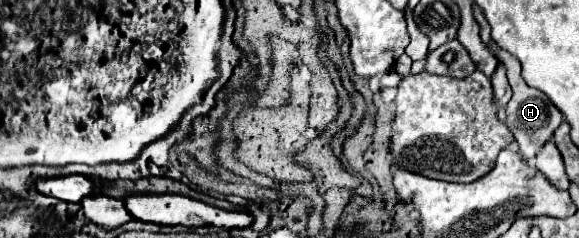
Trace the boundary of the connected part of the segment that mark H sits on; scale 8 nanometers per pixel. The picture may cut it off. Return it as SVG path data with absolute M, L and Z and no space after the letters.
M492 42L488 44L488 50L504 64L506 76L508 76L508 82L510 82L510 88L512 88L512 98L506 104L506 126L508 126L508 130L512 130L512 136L518 144L518 150L520 150L522 158L526 162L532 162L536 152L544 146L544 142L548 142L552 138L554 130L560 126L562 114L540 90L526 86L526 82L520 76L520 62L516 62L516 58L512 54L504 52L502 48L496 48Z

